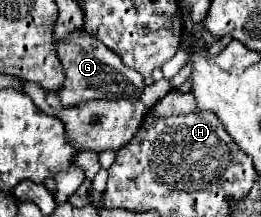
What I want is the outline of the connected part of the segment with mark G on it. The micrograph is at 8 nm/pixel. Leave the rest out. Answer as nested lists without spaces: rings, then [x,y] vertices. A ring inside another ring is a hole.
[[[83,28],[69,32],[63,40],[57,42],[57,56],[65,70],[65,82],[59,88],[59,98],[65,106],[73,106],[93,98],[139,100],[143,92],[143,76],[131,68],[125,68],[125,64],[121,64],[121,58],[115,52],[105,48],[105,44],[97,40],[97,36],[89,36],[89,32],[85,32]]]

